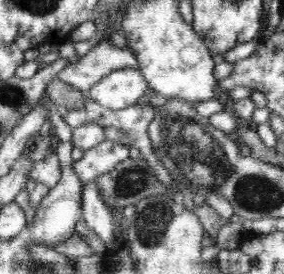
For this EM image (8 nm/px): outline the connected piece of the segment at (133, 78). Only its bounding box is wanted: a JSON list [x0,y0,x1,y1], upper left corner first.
[87,68,149,113]

